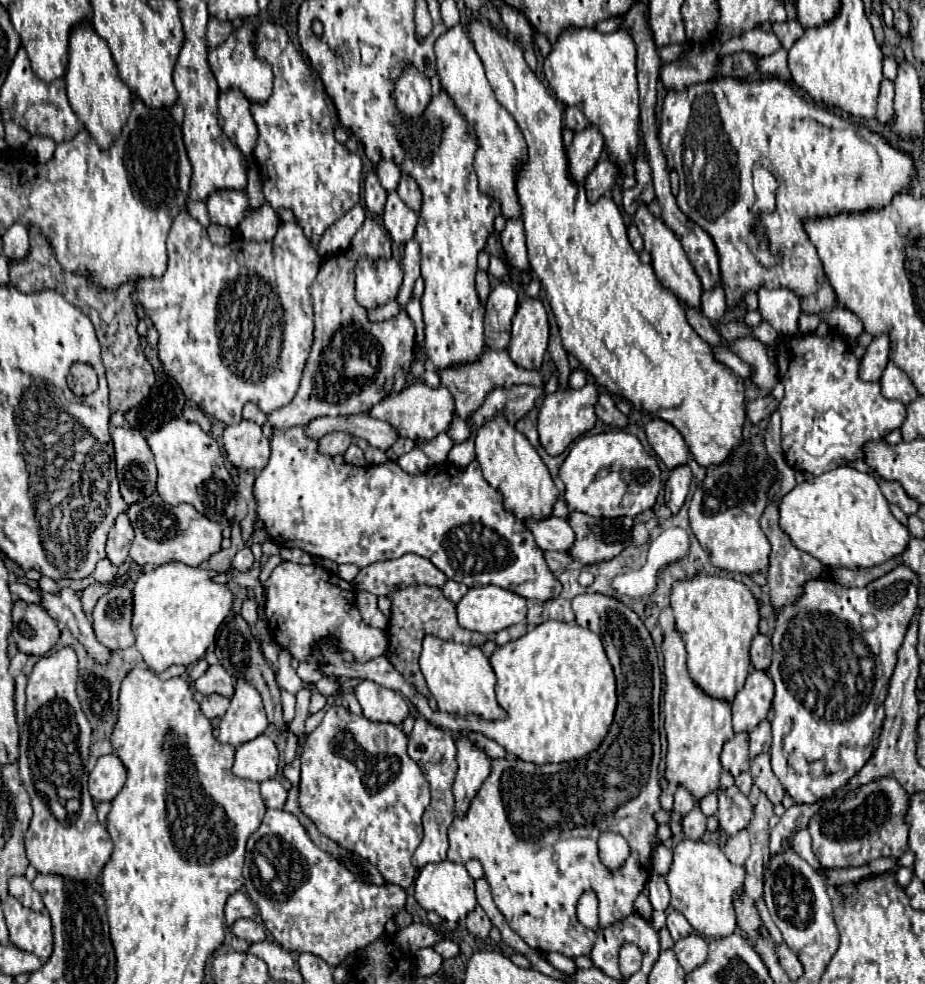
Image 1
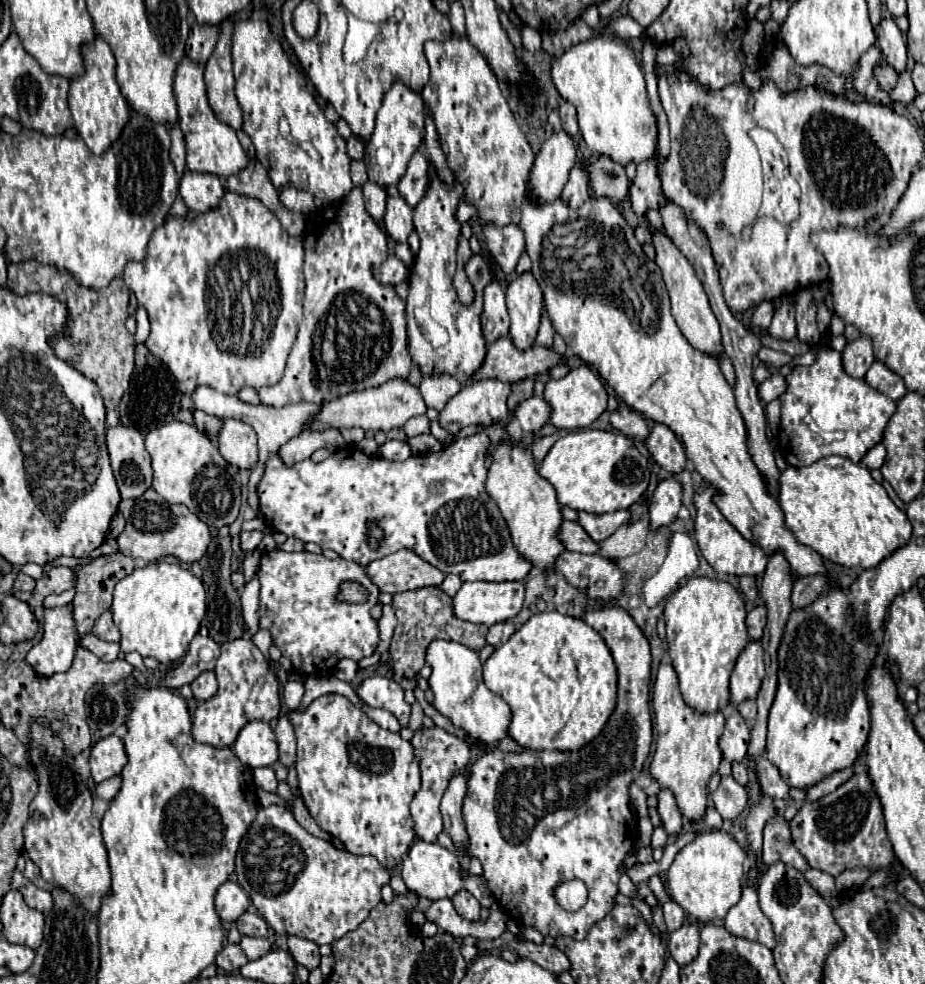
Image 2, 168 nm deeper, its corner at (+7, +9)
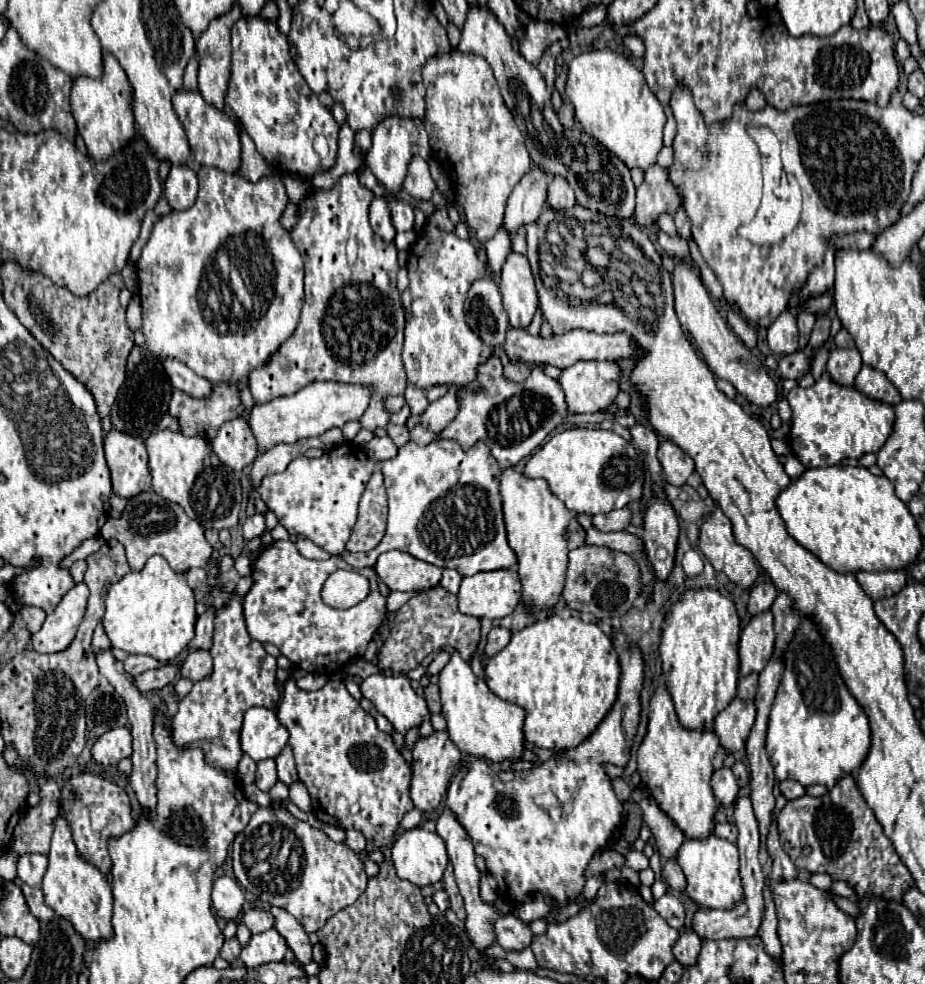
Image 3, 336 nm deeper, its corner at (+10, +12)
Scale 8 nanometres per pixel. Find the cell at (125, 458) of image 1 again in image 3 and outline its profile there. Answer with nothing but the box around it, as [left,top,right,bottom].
[104,428,150,500]

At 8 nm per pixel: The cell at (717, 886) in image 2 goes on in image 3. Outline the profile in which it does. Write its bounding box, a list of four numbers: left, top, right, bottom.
[676,836,742,908]

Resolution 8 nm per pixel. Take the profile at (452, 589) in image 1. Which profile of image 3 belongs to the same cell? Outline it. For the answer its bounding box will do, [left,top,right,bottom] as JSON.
[440,568,462,594]

